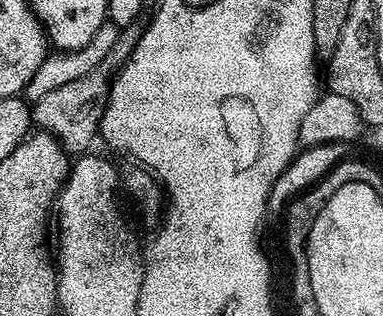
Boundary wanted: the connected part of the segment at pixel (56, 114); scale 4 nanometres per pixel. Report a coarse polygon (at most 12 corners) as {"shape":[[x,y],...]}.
{"shape":[[122,29],[107,57],[80,80],[34,101],[36,129],[69,154],[100,135],[113,73],[140,29]]}

